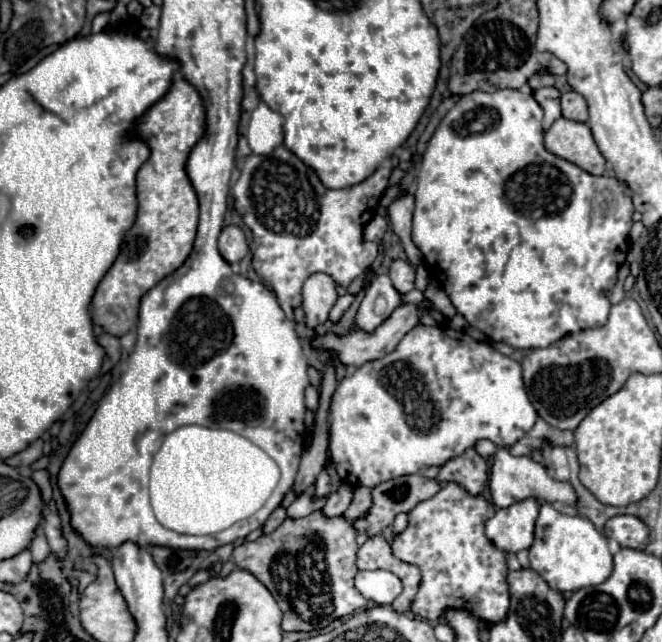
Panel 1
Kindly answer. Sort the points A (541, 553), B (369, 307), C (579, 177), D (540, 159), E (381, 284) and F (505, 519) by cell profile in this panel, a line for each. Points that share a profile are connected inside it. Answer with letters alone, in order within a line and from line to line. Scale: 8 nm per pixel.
A
B E
C D
F

